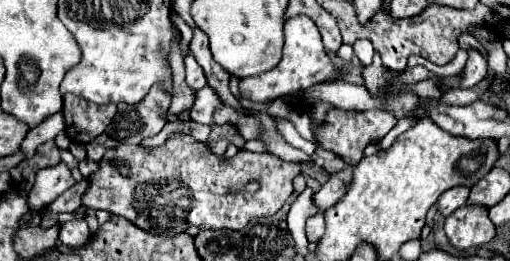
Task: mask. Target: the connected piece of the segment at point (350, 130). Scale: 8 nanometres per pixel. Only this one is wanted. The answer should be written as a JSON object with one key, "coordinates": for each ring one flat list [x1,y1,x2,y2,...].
{"coordinates":[[333,108,325,120,325,128,317,130,317,140,321,144,321,148,325,150,333,150,335,154,343,156,347,162,357,164,363,158,363,150,365,146,369,146,373,140,383,138,393,126,397,124,397,118,391,116,387,110,339,110]]}

